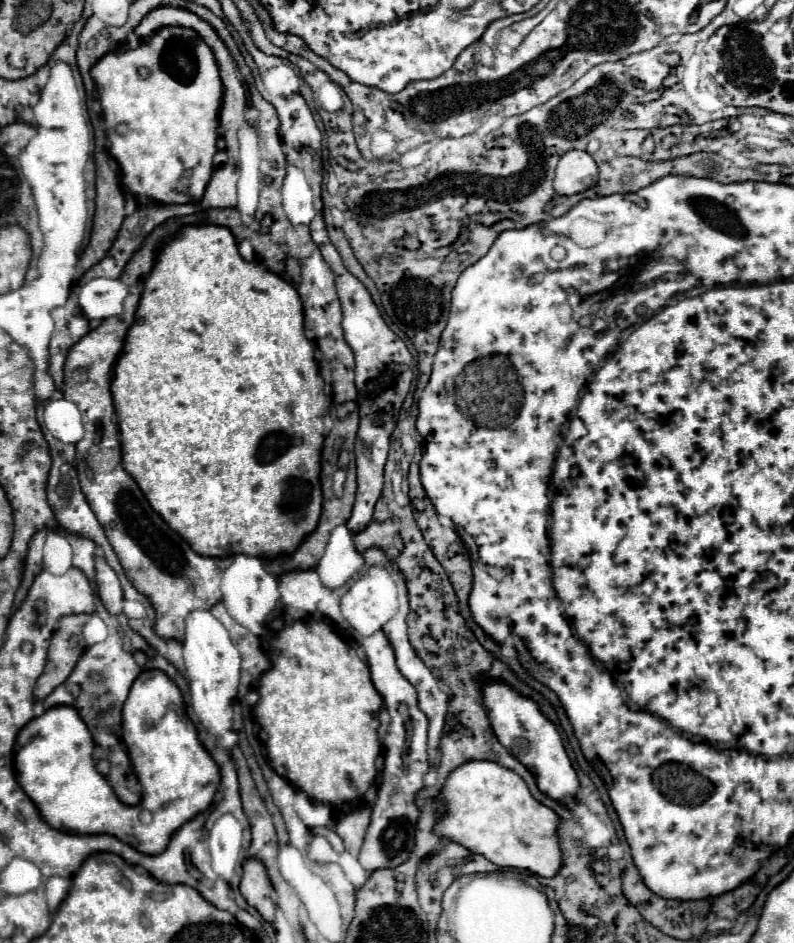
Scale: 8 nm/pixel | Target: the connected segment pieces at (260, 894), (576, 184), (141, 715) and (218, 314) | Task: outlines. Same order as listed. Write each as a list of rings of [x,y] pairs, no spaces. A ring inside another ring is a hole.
[[[248,858],[244,862],[240,894],[252,908],[256,908],[260,912],[260,916],[266,922],[274,922],[274,912],[276,912],[276,906],[270,898],[270,890],[272,890],[272,884],[270,884],[264,862],[260,862],[256,858]]]
[[[568,150],[560,156],[560,162],[556,166],[556,178],[554,178],[554,190],[558,194],[570,196],[578,194],[598,180],[598,166],[592,160],[590,154],[584,150]]]
[[[162,670],[140,672],[140,676],[134,680],[130,694],[124,702],[122,721],[122,741],[132,765],[135,765],[135,774],[140,784],[144,786],[144,796],[137,805],[127,806],[118,802],[106,777],[100,774],[94,766],[95,762],[92,757],[95,743],[91,733],[88,732],[86,724],[82,722],[78,710],[66,704],[48,708],[42,716],[32,718],[20,730],[16,738],[16,756],[14,756],[16,778],[22,790],[38,806],[42,818],[50,826],[78,835],[112,834],[122,842],[134,846],[138,852],[160,854],[162,850],[166,850],[168,840],[176,828],[180,828],[182,824],[186,824],[190,818],[204,812],[212,804],[214,792],[220,786],[220,770],[218,770],[218,764],[202,746],[196,726],[186,716],[184,698],[178,686]]]
[[[202,224],[182,226],[176,236],[164,244],[158,252],[150,276],[144,280],[142,300],[136,310],[136,322],[130,326],[122,354],[114,366],[112,376],[112,400],[118,414],[118,426],[122,432],[122,464],[126,444],[124,470],[138,482],[146,494],[150,506],[166,520],[166,524],[182,534],[198,554],[226,558],[232,554],[250,554],[258,558],[272,558],[280,552],[294,552],[302,538],[314,532],[320,510],[320,450],[324,442],[322,418],[328,414],[328,398],[324,394],[324,380],[318,372],[314,348],[304,336],[304,312],[302,300],[296,288],[282,276],[270,272],[260,262],[246,262],[238,254],[234,236],[224,226]]]

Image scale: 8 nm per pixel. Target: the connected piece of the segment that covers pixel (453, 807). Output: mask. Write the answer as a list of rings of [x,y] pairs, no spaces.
[[[470,760],[452,770],[446,778],[446,784],[438,792],[438,802],[444,806],[444,814],[440,814],[434,822],[434,834],[440,838],[452,840],[474,854],[480,854],[502,868],[524,868],[536,876],[554,876],[558,866],[562,866],[562,854],[558,850],[558,836],[556,826],[558,818],[554,810],[540,804],[532,798],[526,782],[508,768],[498,768],[496,762],[488,760]]]

